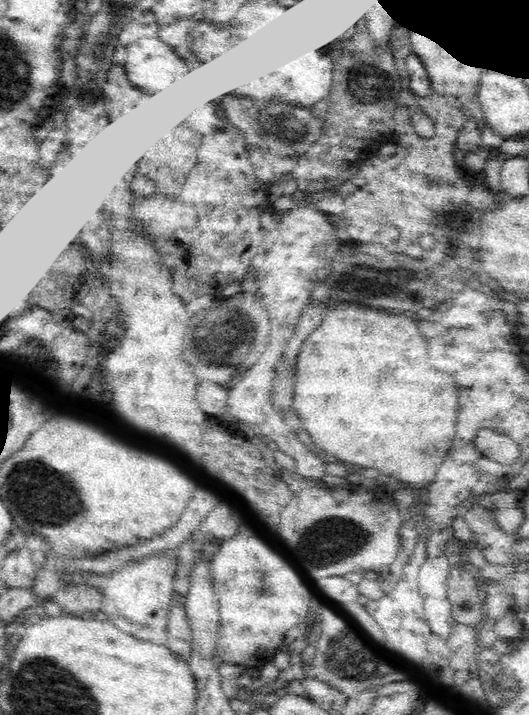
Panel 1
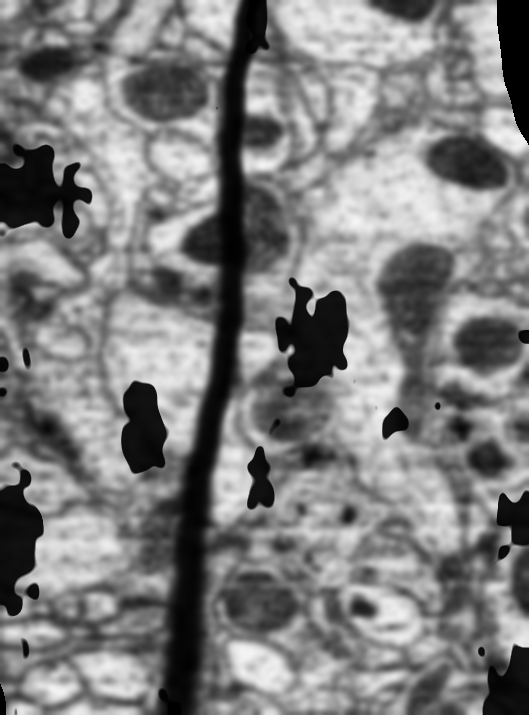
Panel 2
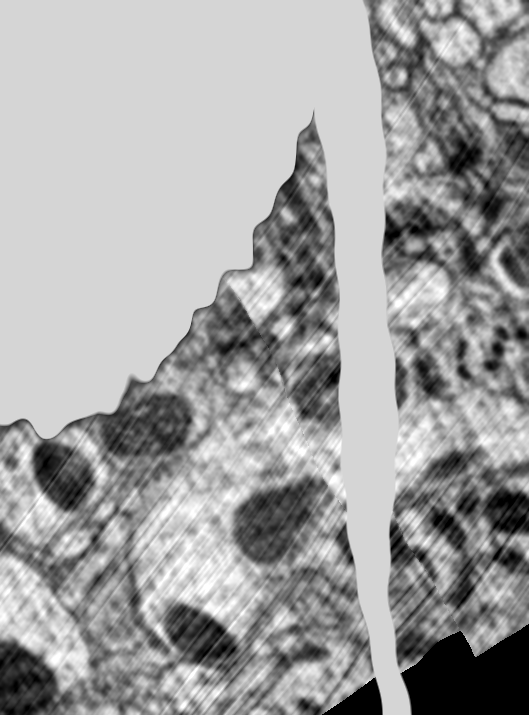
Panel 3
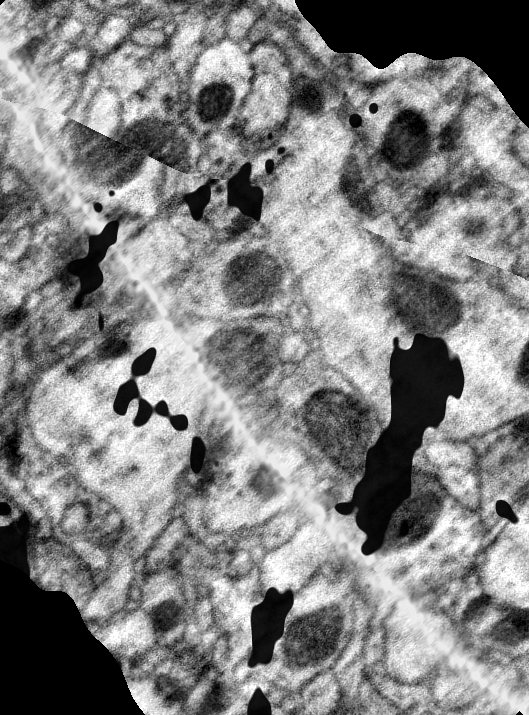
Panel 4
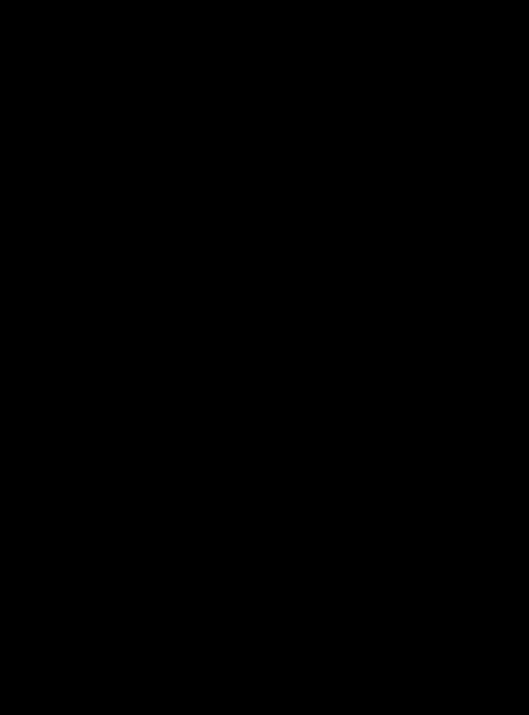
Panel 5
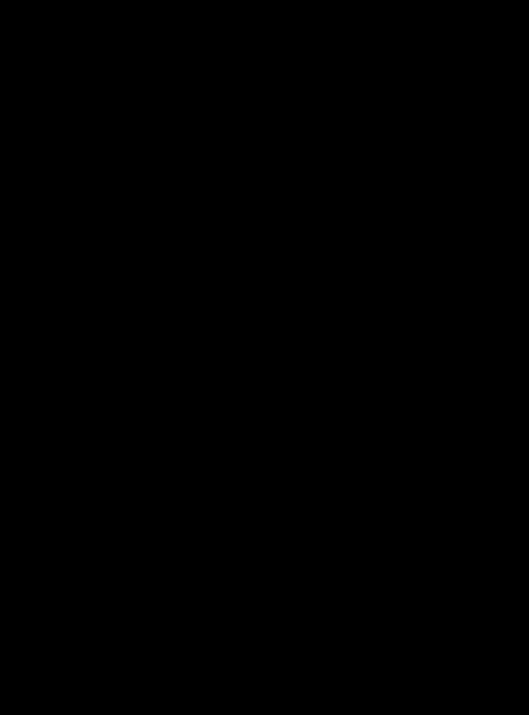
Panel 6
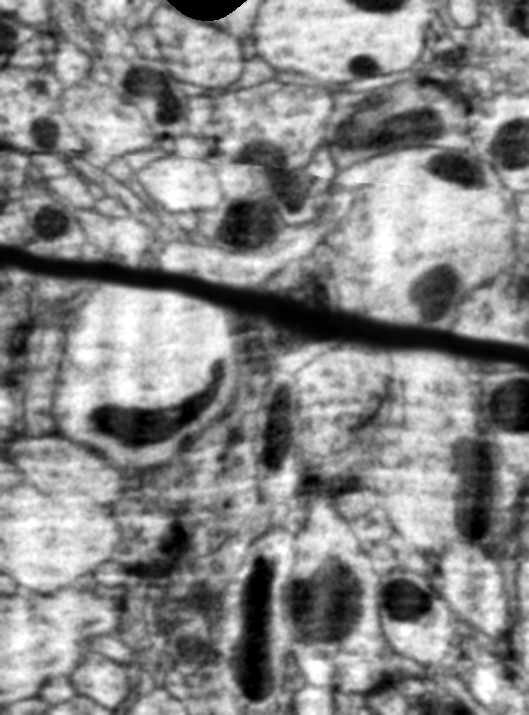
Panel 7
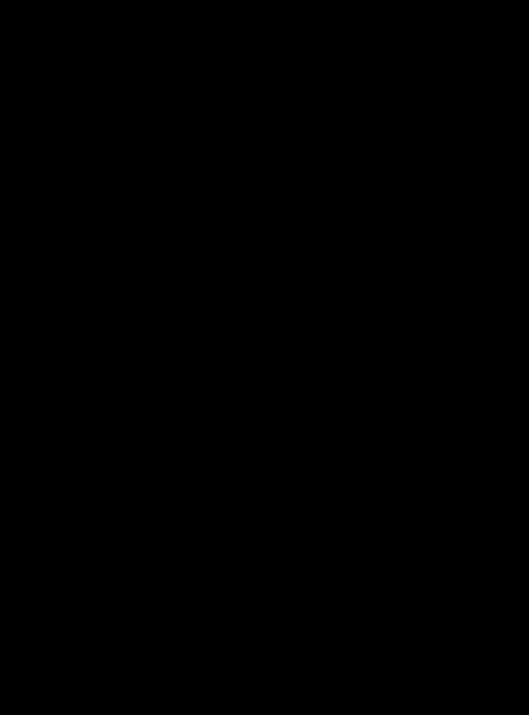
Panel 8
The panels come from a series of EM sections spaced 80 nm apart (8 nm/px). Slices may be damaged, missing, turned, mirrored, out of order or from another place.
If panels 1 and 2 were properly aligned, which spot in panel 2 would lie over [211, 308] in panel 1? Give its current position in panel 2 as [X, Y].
[312, 437]

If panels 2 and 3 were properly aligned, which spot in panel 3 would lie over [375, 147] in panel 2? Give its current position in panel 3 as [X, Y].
[136, 566]

